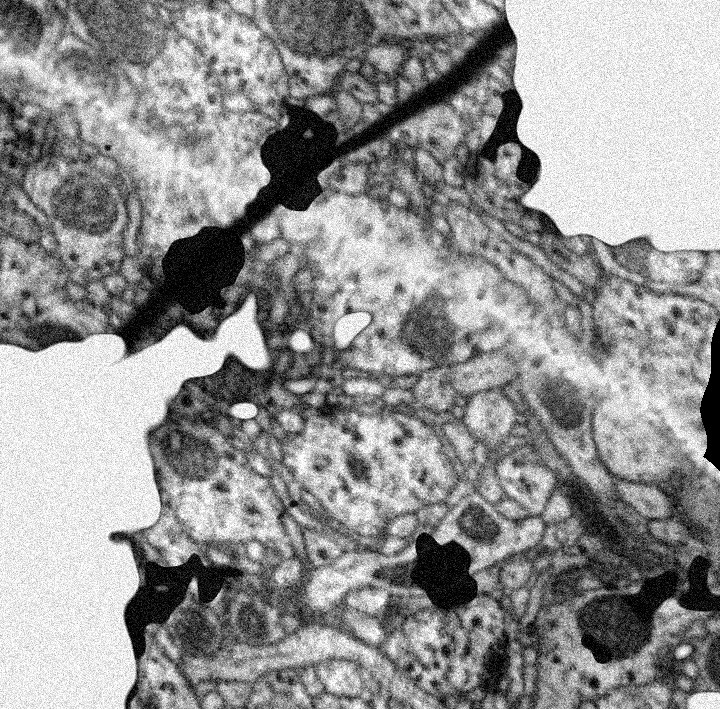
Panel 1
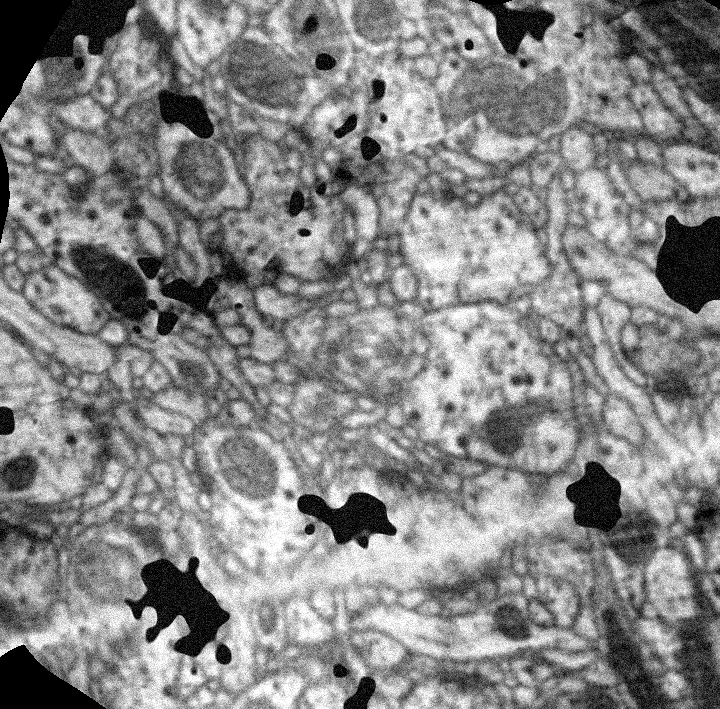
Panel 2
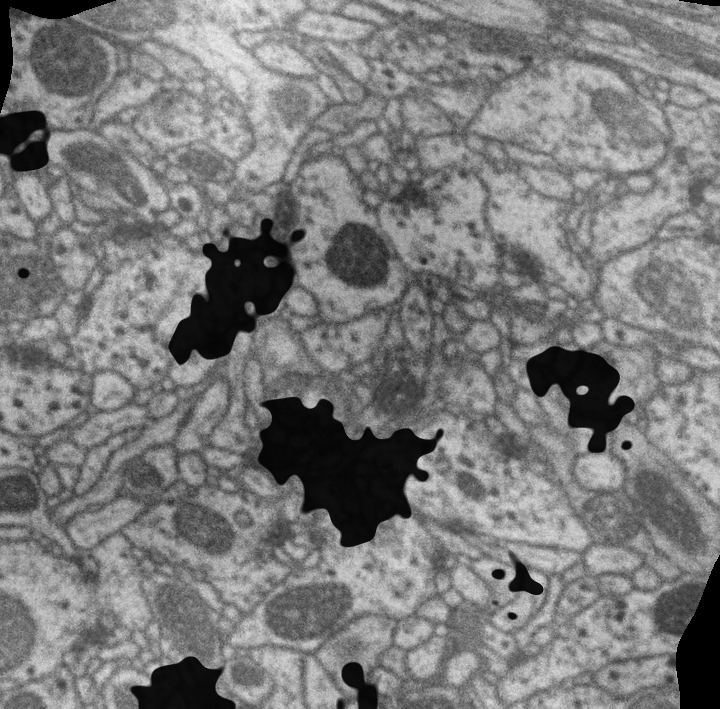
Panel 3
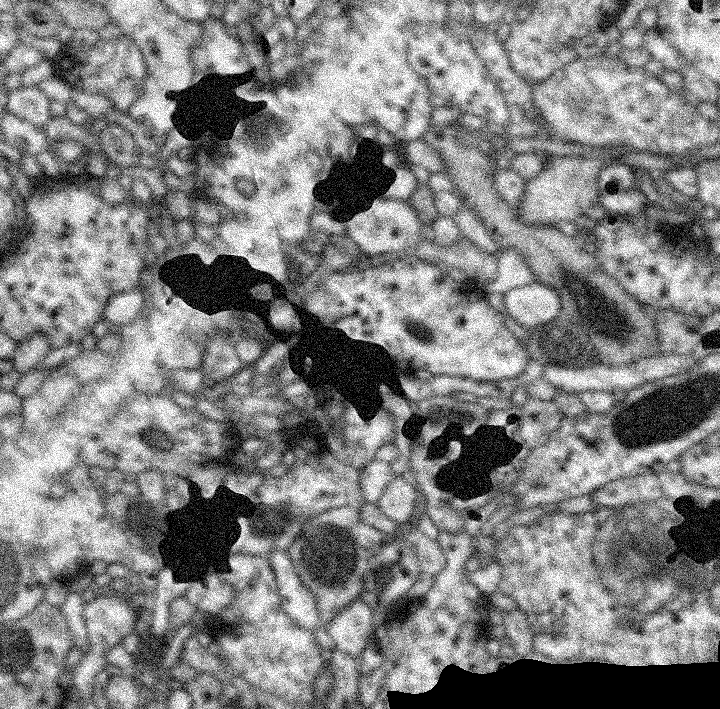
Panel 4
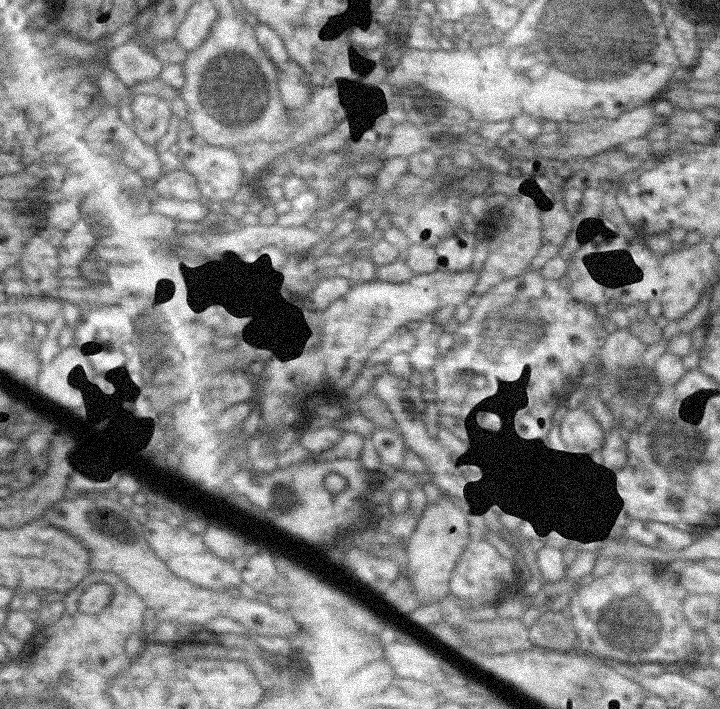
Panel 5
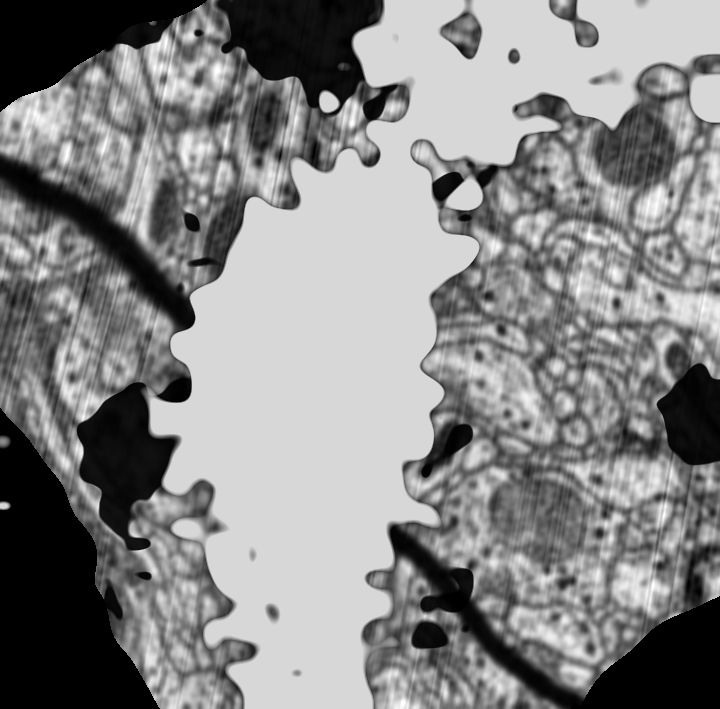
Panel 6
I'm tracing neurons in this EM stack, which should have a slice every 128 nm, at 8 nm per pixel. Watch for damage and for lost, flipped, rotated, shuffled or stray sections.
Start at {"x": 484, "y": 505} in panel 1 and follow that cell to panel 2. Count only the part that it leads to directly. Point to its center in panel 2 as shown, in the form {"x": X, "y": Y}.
{"x": 499, "y": 629}

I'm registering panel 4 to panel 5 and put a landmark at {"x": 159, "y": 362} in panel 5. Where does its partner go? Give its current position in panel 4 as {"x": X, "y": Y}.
{"x": 418, "y": 277}

